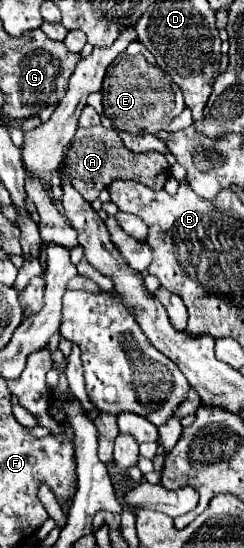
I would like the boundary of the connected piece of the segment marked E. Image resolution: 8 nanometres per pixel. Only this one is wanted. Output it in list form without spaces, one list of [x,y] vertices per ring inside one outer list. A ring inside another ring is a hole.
[[[131,43],[123,57],[109,65],[103,83],[103,115],[109,123],[131,135],[157,135],[185,109],[181,89],[173,79],[149,59],[149,51],[141,43]]]

